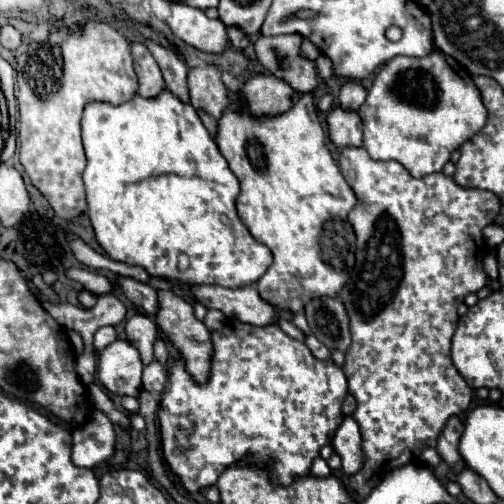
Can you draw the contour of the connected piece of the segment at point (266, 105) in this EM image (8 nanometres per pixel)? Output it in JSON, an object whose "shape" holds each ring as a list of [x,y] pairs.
{"shape":[[[257,74],[249,78],[241,90],[247,110],[255,116],[287,112],[293,106],[291,94],[293,88],[285,80],[271,74]]]}

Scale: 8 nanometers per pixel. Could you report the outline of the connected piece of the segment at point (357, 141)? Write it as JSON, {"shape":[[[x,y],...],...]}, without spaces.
{"shape":[[[333,108],[329,118],[329,138],[337,148],[359,148],[363,146],[363,124],[357,112],[343,112],[341,108]]]}

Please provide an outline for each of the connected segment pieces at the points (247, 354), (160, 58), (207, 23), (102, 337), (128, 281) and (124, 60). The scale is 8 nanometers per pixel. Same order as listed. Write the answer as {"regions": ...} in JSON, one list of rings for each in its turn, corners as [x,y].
{"regions":[[[[229,320],[221,330],[211,332],[213,356],[207,382],[199,384],[185,370],[185,360],[179,358],[171,366],[169,386],[161,394],[159,428],[161,450],[171,472],[181,480],[189,494],[197,494],[217,484],[221,472],[249,458],[253,466],[269,472],[271,484],[291,486],[299,476],[311,472],[319,450],[329,444],[335,430],[343,422],[341,404],[347,394],[347,378],[333,360],[315,360],[311,350],[287,336],[279,326],[251,326],[239,320]]],[[[145,40],[145,46],[147,46],[147,48],[151,50],[151,54],[155,56],[157,64],[159,64],[159,68],[161,68],[165,86],[167,86],[175,96],[179,96],[183,102],[189,102],[187,66],[185,66],[185,62],[181,62],[173,50],[163,48],[163,46],[159,46],[159,44],[153,42],[153,40]]],[[[173,4],[171,16],[165,20],[171,32],[189,46],[219,54],[227,48],[227,30],[221,20],[211,20],[199,8],[187,4]]],[[[103,326],[103,328],[99,328],[97,332],[95,332],[95,336],[93,336],[93,352],[95,354],[99,354],[107,344],[111,344],[115,340],[115,328],[113,326]]],[[[119,278],[119,286],[127,300],[131,300],[135,306],[143,308],[149,314],[157,312],[157,290],[135,280],[135,278]]],[[[85,20],[79,24],[79,32],[53,30],[49,40],[43,44],[29,44],[27,50],[17,58],[17,82],[19,82],[19,158],[29,174],[33,186],[49,200],[55,214],[63,220],[79,216],[85,208],[85,188],[81,174],[85,170],[85,152],[81,146],[81,114],[85,104],[103,100],[111,104],[127,102],[137,92],[137,76],[133,70],[133,58],[129,40],[107,22]]]]}

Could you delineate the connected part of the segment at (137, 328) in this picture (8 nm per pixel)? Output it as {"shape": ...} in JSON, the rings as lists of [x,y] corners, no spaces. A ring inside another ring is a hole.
{"shape":[[[135,314],[125,322],[125,334],[127,340],[139,350],[143,364],[149,364],[153,360],[153,344],[157,340],[155,322],[145,314]]]}

